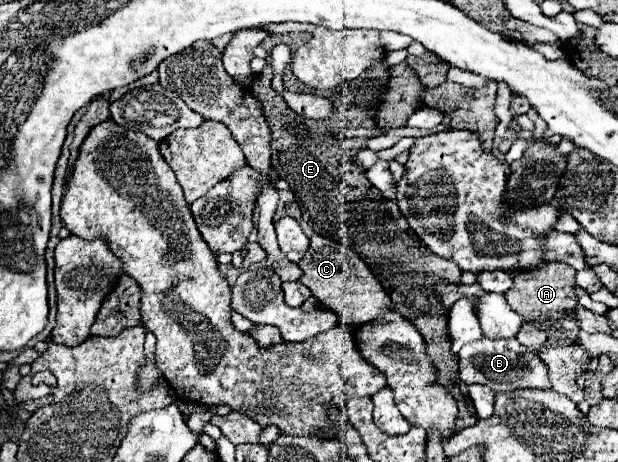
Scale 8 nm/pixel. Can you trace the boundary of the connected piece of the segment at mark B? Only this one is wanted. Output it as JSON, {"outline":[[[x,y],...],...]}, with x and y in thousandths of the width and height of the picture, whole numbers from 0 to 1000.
{"outline":[[[786,734],[754,742],[741,764],[741,790],[744,807],[741,820],[748,829],[777,829],[793,838],[799,851],[809,846],[828,846],[838,838],[871,838],[871,842],[890,842],[887,825],[887,794],[877,786],[877,777],[854,751],[841,747],[835,734]]]}

